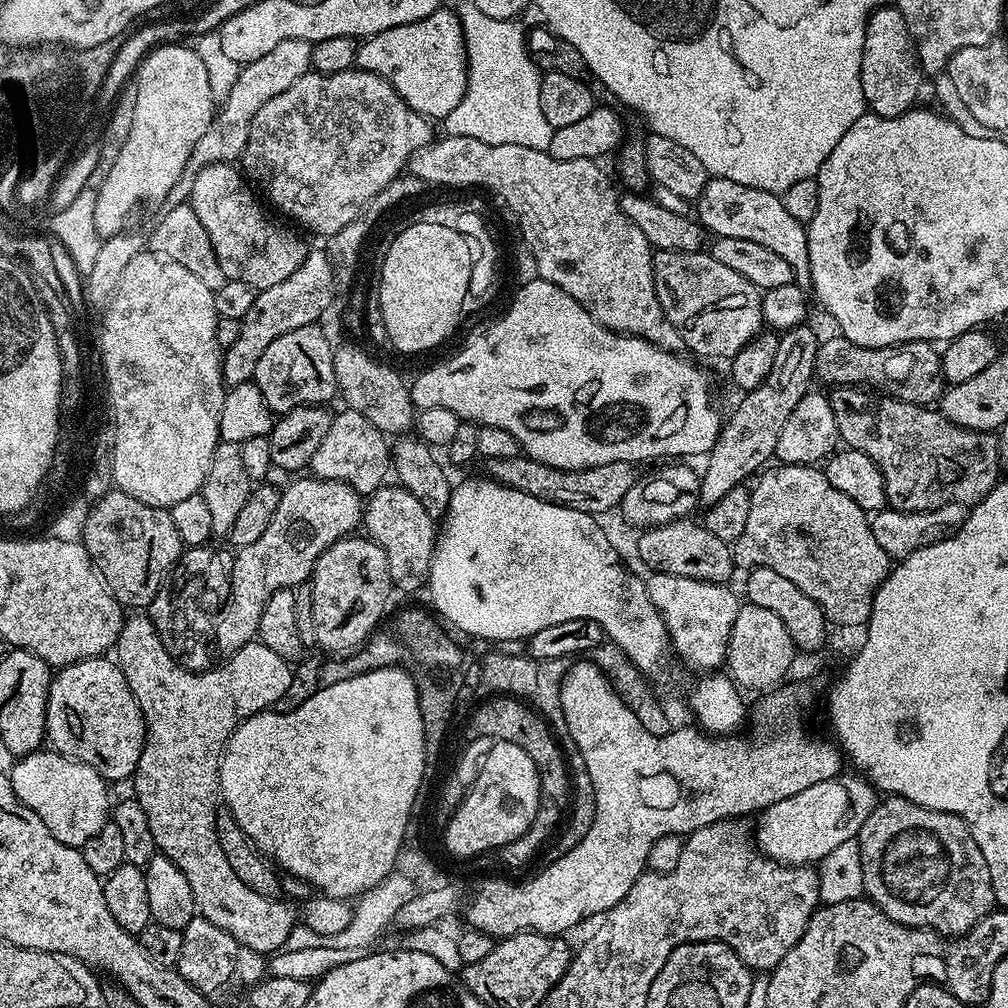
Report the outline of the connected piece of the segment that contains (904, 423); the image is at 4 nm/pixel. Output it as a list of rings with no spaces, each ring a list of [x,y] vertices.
[[[836,386],[831,389],[828,401],[834,410],[834,418],[838,422],[838,430],[840,431],[840,440],[845,445],[854,450],[858,450],[862,454],[866,454],[878,466],[878,470],[882,470],[882,478],[886,486],[886,498],[888,499],[887,507],[897,508],[899,512],[925,512],[926,510],[934,510],[938,506],[946,506],[947,504],[963,504],[971,506],[980,503],[986,498],[986,494],[990,494],[990,490],[995,488],[1001,479],[1002,465],[1000,463],[1000,450],[998,440],[991,432],[975,432],[969,428],[958,426],[954,422],[950,422],[935,407],[925,406],[923,404],[913,404],[911,400],[897,398],[892,396],[867,396],[865,389],[860,386]]]

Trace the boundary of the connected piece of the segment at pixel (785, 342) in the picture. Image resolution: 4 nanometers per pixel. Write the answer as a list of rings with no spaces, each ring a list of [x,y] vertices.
[[[803,323],[780,336],[774,370],[766,374],[766,382],[762,382],[762,386],[752,392],[743,393],[739,397],[740,405],[726,416],[716,445],[707,453],[708,465],[704,472],[702,468],[699,473],[701,505],[718,502],[718,498],[723,498],[729,490],[734,490],[734,486],[744,484],[747,476],[755,477],[769,463],[767,460],[771,461],[775,457],[778,434],[782,434],[786,418],[790,418],[794,406],[802,402],[802,398],[814,384],[818,335],[808,327],[807,323]]]

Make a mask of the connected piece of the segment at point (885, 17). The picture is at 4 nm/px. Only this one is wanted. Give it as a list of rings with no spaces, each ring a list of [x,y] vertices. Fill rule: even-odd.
[[[894,6],[876,9],[868,17],[868,29],[862,50],[864,103],[877,116],[900,116],[917,103],[922,69],[916,45],[902,14]]]

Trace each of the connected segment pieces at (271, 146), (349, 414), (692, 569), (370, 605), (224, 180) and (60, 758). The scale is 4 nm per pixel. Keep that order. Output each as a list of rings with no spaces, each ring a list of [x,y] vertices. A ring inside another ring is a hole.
[[[309,70],[254,114],[242,172],[251,187],[261,197],[268,196],[267,203],[289,216],[293,225],[301,224],[306,231],[327,238],[349,225],[380,190],[409,167],[412,155],[433,139],[428,124],[429,117],[413,110],[381,76],[363,70],[328,75]]]
[[[351,410],[337,411],[326,438],[318,445],[310,465],[310,472],[317,480],[337,480],[348,484],[361,494],[377,492],[390,476],[390,440],[379,432],[362,414]]]
[[[692,518],[672,520],[639,533],[640,541],[636,552],[642,563],[652,572],[669,572],[686,578],[698,578],[715,584],[728,584],[731,581],[734,565],[732,549],[722,538],[710,534],[703,523],[692,521]]]
[[[360,534],[345,536],[334,546],[320,555],[310,577],[312,586],[312,609],[314,610],[314,638],[316,648],[325,648],[328,654],[348,652],[356,648],[376,628],[376,623],[384,616],[388,595],[394,592],[390,570],[386,566],[386,554],[374,541]]]
[[[211,164],[201,168],[191,177],[192,194],[190,203],[194,214],[198,214],[198,222],[206,226],[210,242],[214,246],[214,254],[218,258],[218,266],[222,266],[225,281],[237,280],[253,290],[278,286],[302,266],[306,255],[306,247],[291,232],[293,229],[279,228],[270,217],[264,213],[265,205],[258,199],[257,193],[250,187],[249,181],[239,171],[235,172],[232,164]]]
[[[37,750],[29,756],[21,756],[15,761],[10,779],[12,789],[21,804],[25,804],[42,822],[46,822],[46,830],[58,842],[71,848],[81,846],[102,826],[110,820],[110,788],[109,785],[89,764],[74,760],[58,751]]]

